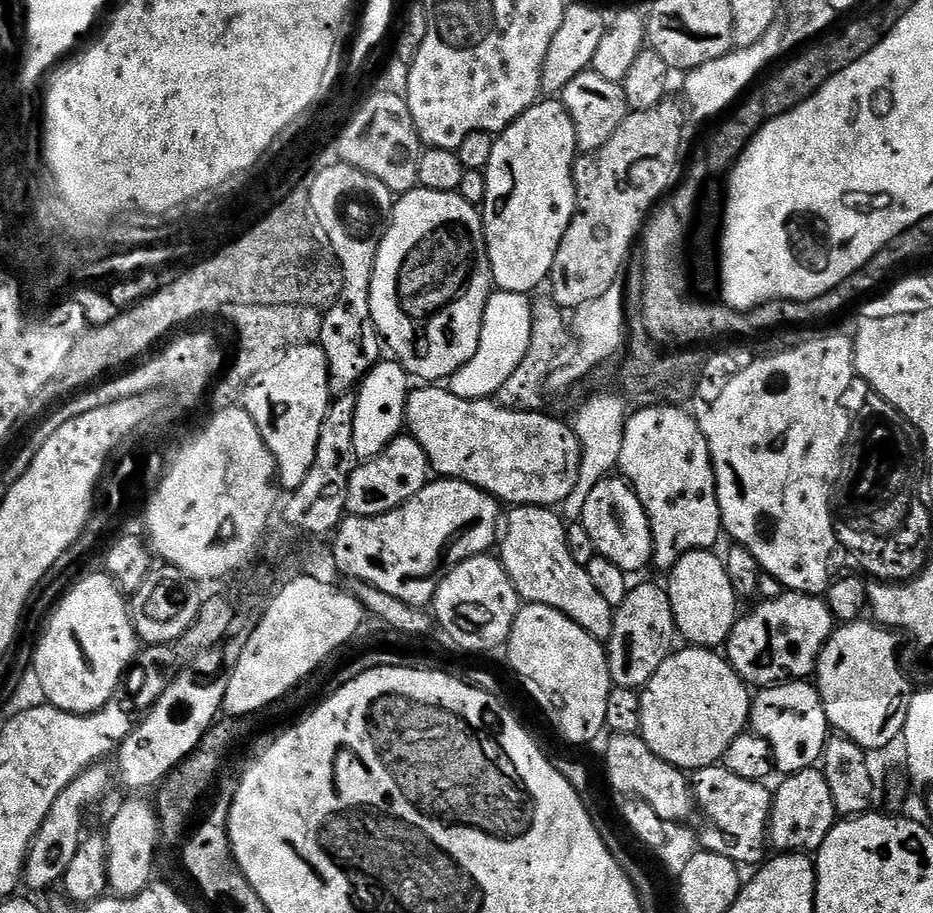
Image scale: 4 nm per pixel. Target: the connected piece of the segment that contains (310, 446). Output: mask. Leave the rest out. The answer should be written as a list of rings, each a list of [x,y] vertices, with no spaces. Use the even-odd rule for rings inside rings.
[[[296,342],[271,364],[262,374],[254,374],[244,387],[242,407],[254,418],[262,442],[270,450],[276,463],[278,484],[291,494],[306,482],[306,474],[314,466],[314,454],[318,450],[318,434],[322,434],[322,422],[328,413],[328,363],[323,347],[316,342]]]

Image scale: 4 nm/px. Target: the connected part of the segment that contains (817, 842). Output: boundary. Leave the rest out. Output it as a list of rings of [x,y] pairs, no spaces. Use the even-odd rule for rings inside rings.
[[[813,766],[785,775],[772,794],[772,813],[768,822],[768,843],[777,853],[803,852],[815,854],[826,842],[826,834],[838,823],[834,797],[830,794],[823,771]]]

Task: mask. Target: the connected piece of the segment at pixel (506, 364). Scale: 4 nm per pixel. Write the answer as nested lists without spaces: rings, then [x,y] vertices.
[[[493,291],[486,302],[478,350],[474,358],[447,381],[449,392],[467,400],[486,400],[497,395],[499,388],[526,358],[531,342],[531,306],[532,300],[523,292]]]

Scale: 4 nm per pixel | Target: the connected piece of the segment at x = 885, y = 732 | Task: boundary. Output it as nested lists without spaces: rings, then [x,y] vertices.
[[[868,618],[844,622],[833,631],[832,637],[824,643],[816,660],[814,683],[822,698],[822,710],[826,710],[829,729],[833,733],[853,740],[865,750],[884,750],[901,739],[906,726],[908,703],[914,691],[909,673],[900,669],[900,656],[896,653],[895,631],[889,630]]]

